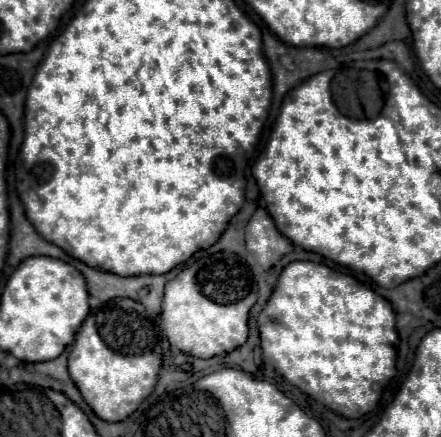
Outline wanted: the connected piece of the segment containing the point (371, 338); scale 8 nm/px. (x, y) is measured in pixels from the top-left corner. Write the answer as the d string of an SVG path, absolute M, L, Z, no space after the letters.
M290 262L282 270L266 308L258 316L258 330L264 358L290 384L344 418L360 418L374 409L382 396L376 393L383 393L383 386L390 385L398 374L396 349L398 353L400 339L396 334L396 316L390 302L354 276L334 272L324 264Z

